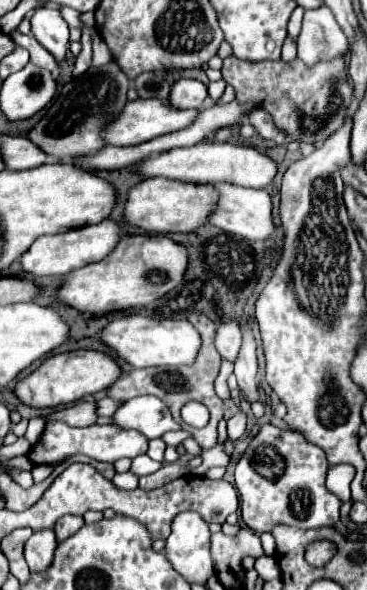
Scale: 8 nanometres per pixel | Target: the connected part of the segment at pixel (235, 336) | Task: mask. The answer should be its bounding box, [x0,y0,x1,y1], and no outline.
[216,322,242,362]

